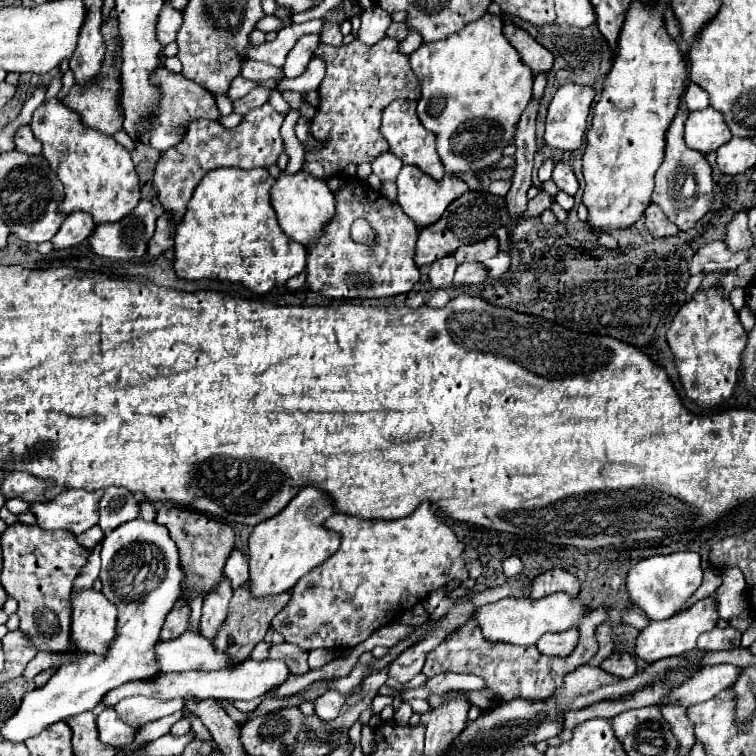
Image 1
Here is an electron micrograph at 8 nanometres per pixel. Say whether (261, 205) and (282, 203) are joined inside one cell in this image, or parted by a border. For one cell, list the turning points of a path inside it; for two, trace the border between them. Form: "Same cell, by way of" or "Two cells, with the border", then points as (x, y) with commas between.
Two cells, with the border (276, 179), (271, 191), (271, 205), (273, 205), (279, 225), (293, 241), (307, 248)

